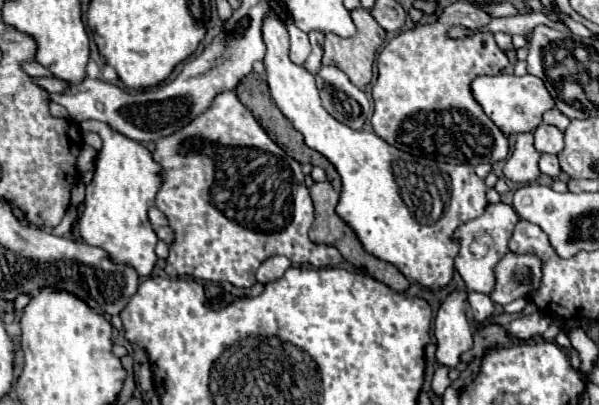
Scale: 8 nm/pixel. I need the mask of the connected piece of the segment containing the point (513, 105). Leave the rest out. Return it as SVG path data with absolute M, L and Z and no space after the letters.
M494 75L494 77L476 77L472 81L472 93L476 101L482 105L484 113L500 127L506 135L516 135L522 131L534 131L542 123L544 111L554 107L554 99L550 97L548 89L544 87L542 79L536 75Z

